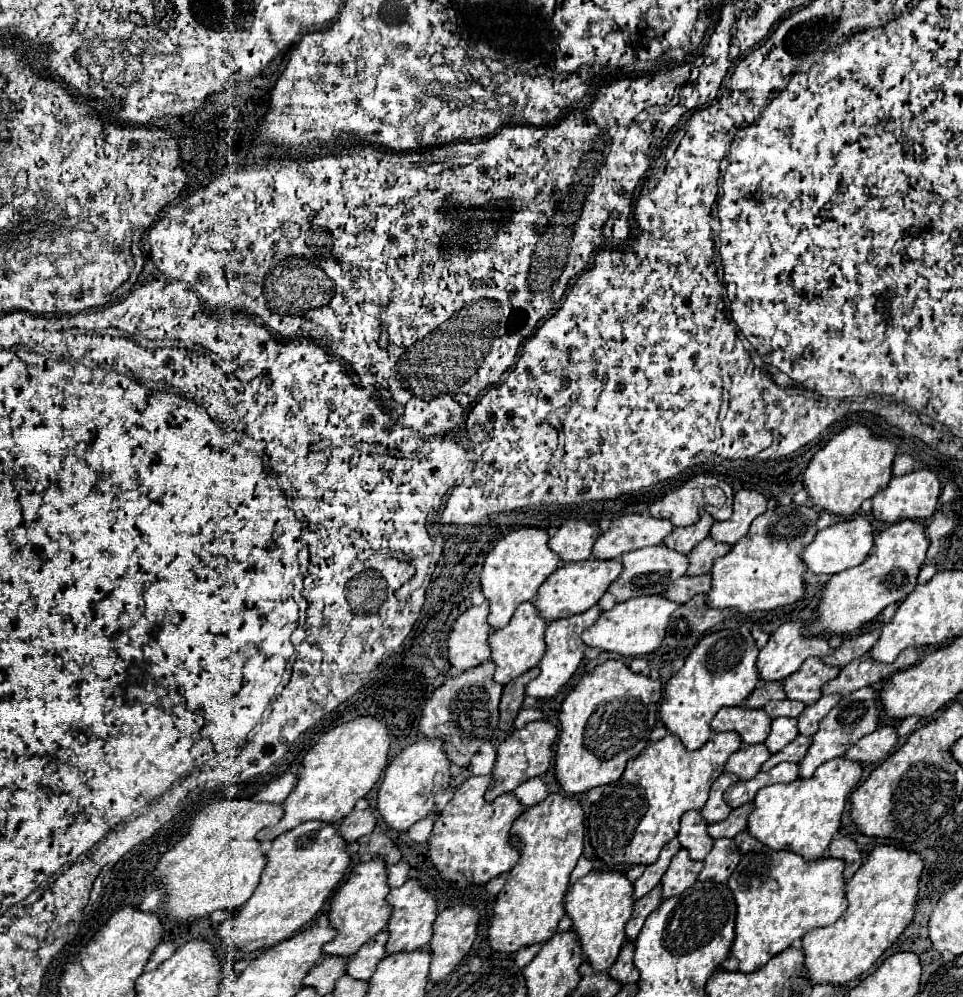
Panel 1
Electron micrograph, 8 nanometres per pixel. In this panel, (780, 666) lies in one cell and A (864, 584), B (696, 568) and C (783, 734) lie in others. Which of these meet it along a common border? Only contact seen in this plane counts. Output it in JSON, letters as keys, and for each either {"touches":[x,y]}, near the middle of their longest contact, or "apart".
{"A":{"touches":[813,634]},"B":"apart","C":"apart"}

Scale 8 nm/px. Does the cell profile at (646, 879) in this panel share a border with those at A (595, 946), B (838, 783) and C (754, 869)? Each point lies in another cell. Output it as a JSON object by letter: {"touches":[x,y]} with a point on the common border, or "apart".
{"A":{"touches":[633,891]},"B":"apart","C":"apart"}

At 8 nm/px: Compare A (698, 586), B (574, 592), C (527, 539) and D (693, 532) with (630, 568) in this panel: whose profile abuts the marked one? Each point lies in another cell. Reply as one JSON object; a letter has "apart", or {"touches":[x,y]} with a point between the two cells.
{"A":{"touches":[673,581]},"B":{"touches":[617,576]},"C":"apart","D":{"touches":[674,549]}}

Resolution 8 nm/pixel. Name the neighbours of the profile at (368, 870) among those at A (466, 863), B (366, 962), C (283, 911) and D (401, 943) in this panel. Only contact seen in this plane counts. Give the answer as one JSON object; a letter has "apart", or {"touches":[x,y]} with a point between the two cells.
{"A":"apart","B":{"touches":[368,941]},"C":{"touches":[339,886]},"D":{"touches":[392,908]}}

